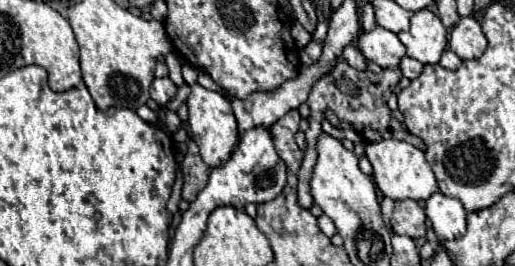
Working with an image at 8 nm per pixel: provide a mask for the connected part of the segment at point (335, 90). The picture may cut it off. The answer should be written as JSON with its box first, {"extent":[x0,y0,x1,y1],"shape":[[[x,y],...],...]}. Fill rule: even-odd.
{"extent":[297,56,425,208],"shape":[[[341,56],[339,60],[335,60],[335,68],[331,68],[331,72],[327,72],[327,76],[321,76],[309,94],[309,108],[311,108],[311,118],[309,118],[309,130],[305,132],[307,138],[307,150],[303,152],[303,164],[299,168],[299,184],[297,184],[297,194],[299,194],[299,204],[303,208],[311,208],[313,198],[309,194],[309,180],[313,174],[313,166],[317,160],[317,140],[323,134],[321,122],[325,120],[325,110],[331,110],[339,122],[349,122],[353,124],[353,128],[367,140],[367,142],[377,142],[383,138],[395,138],[395,140],[405,140],[421,150],[425,150],[425,144],[413,136],[411,132],[407,132],[401,122],[393,116],[391,108],[387,106],[389,100],[389,88],[393,92],[393,88],[397,86],[397,82],[401,80],[401,72],[399,68],[385,68],[381,74],[373,74],[373,72],[357,72],[353,70]],[[353,96],[355,96],[355,106],[353,106]]]}

